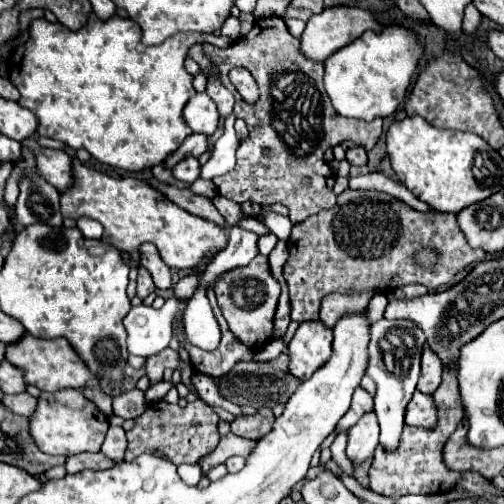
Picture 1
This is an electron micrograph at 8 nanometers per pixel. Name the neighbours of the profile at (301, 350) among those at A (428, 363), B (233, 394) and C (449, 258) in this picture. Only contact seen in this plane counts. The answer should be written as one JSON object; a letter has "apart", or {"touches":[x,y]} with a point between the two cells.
{"A":"apart","B":{"touches":[288,369]},"C":{"touches":[309,321]}}

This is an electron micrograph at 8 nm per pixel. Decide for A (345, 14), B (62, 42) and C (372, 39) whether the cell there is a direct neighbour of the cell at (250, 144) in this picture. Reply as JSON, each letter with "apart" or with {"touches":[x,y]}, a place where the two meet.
{"A":{"touches":[305,55]},"B":{"touches":[209,43]},"C":{"touches":[335,108]}}

